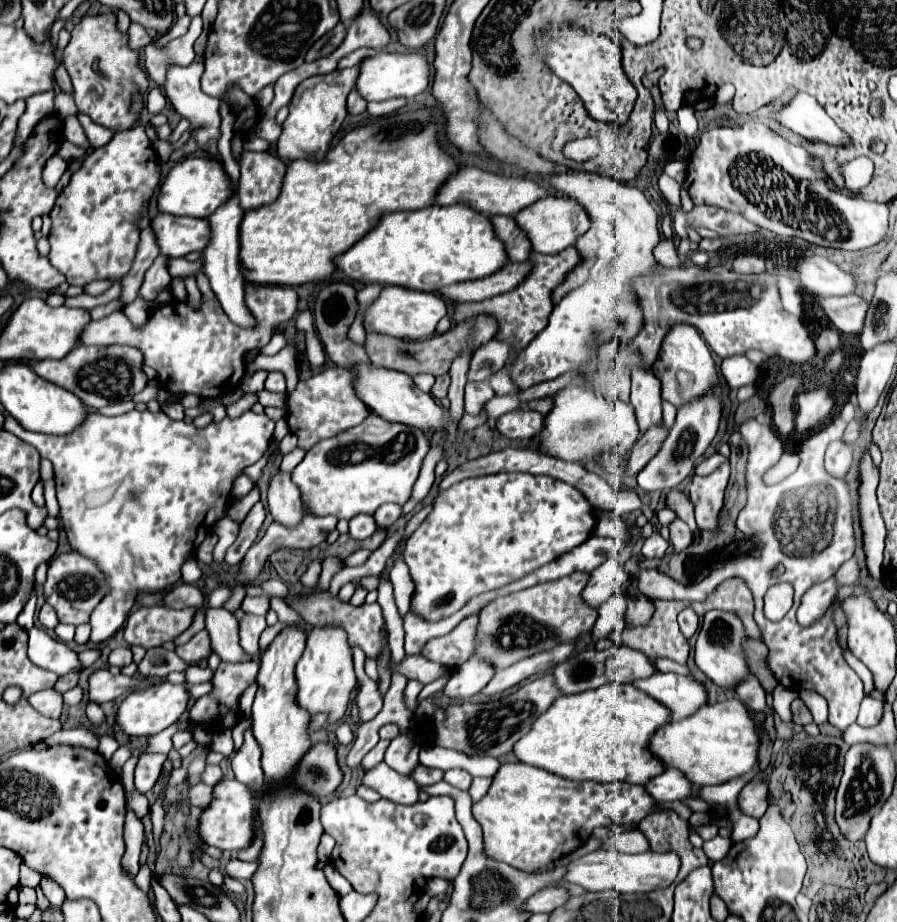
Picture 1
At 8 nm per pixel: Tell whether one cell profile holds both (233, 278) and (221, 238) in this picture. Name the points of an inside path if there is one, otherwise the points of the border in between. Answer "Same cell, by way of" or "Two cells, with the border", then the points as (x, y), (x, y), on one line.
Same cell, by way of (232, 245)

